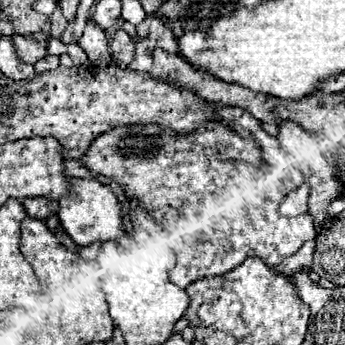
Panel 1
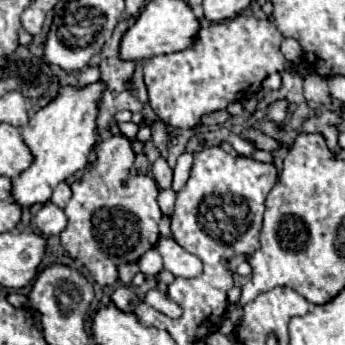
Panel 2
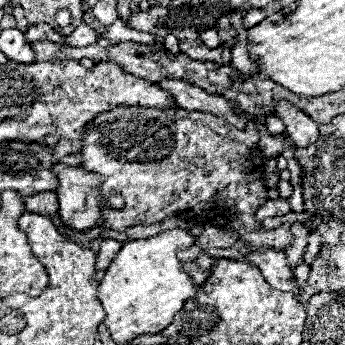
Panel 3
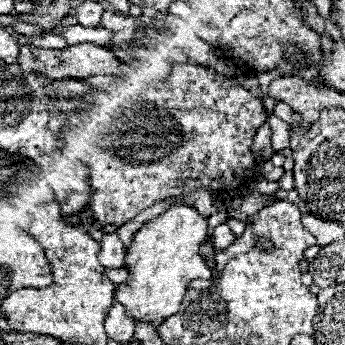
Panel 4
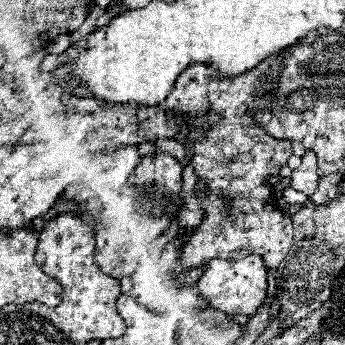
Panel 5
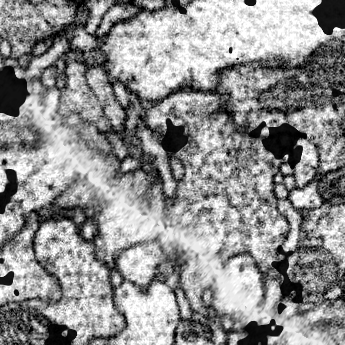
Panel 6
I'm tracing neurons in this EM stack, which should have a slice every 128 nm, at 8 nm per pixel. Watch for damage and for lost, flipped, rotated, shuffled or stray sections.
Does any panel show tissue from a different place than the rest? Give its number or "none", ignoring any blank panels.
2

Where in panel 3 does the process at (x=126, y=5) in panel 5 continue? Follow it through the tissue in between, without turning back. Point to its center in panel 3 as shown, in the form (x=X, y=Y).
(x=82, y=36)

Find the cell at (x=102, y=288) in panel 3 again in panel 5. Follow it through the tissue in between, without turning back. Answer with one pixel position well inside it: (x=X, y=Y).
(x=150, y=337)

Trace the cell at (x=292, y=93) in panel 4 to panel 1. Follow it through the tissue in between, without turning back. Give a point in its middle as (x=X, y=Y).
(x=293, y=138)

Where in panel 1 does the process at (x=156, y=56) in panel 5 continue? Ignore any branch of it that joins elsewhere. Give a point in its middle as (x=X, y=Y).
(x=289, y=48)

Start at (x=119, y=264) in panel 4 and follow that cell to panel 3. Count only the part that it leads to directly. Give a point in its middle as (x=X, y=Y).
(x=109, y=249)

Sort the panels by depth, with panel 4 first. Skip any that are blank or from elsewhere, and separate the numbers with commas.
4, 3, 1, 6, 5

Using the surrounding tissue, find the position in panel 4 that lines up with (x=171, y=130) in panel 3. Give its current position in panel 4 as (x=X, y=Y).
(x=176, y=123)

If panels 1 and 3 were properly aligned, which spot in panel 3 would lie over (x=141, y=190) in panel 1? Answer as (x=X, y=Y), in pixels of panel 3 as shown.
(x=148, y=185)

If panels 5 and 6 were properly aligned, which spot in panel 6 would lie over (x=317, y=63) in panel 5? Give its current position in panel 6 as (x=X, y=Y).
(x=317, y=66)

